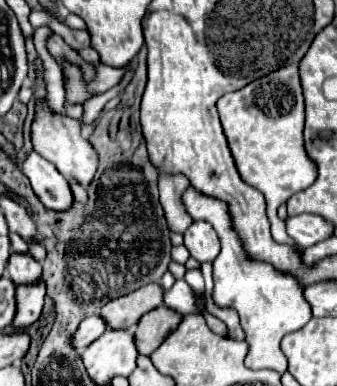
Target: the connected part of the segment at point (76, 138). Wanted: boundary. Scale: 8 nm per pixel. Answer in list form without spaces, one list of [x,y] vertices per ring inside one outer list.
[[[36,60],[36,72],[38,72],[38,90],[36,90],[38,106],[36,106],[36,118],[34,118],[34,124],[32,124],[34,150],[40,156],[44,156],[46,160],[50,160],[62,176],[66,176],[68,180],[76,180],[78,184],[88,188],[92,184],[96,168],[98,168],[98,152],[90,146],[90,140],[84,138],[78,120],[68,118],[66,114],[50,114],[50,110],[46,106],[46,90],[44,90],[40,60]]]

